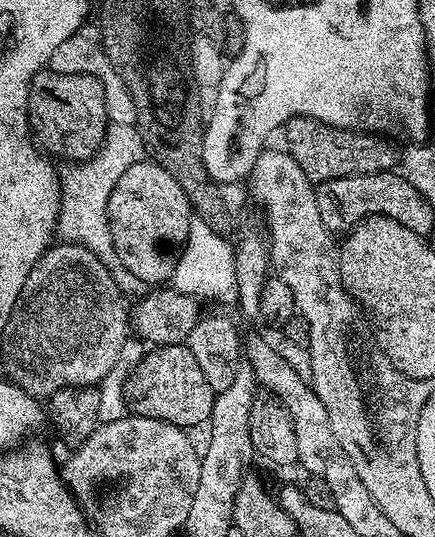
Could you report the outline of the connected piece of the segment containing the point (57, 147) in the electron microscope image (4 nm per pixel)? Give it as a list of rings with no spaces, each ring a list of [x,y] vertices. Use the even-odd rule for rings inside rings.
[[[49,68],[41,70],[30,82],[28,116],[37,145],[47,155],[55,159],[67,158],[66,162],[70,164],[84,162],[97,153],[105,140],[108,119],[104,88],[100,80],[87,74],[61,74]]]

